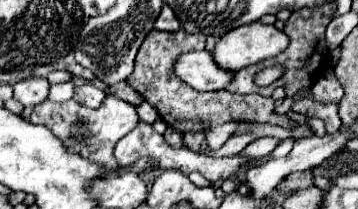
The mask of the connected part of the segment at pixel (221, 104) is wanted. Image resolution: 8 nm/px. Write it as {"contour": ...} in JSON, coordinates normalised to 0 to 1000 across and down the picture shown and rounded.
{"contour":[[[425,144],[397,201],[374,344],[352,373],[352,392],[408,478],[419,488],[447,565],[492,632],[575,632],[587,612],[620,603],[631,584],[749,584],[777,593],[782,545],[765,536],[765,478],[737,469],[726,450],[648,450],[637,431],[615,440],[553,440],[531,411],[514,411],[492,344],[480,335],[480,297],[503,278],[503,258],[536,239],[570,239],[570,163],[525,163],[514,144],[497,153],[441,153]]]}

